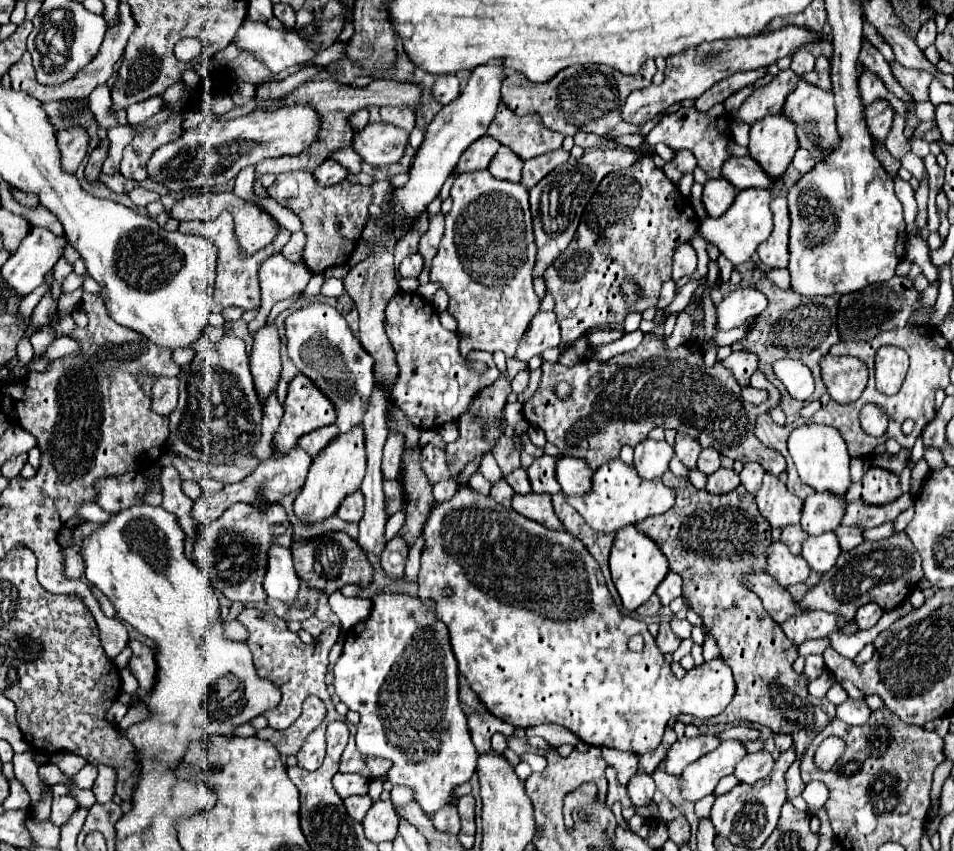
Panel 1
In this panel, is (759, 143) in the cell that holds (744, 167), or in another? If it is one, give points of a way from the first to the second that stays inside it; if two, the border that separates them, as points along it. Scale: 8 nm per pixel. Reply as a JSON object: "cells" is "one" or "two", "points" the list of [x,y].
{"cells":"two","points":[[750,157],[756,160],[756,162],[758,162],[758,164],[760,164],[760,166],[770,176],[784,177]]}

